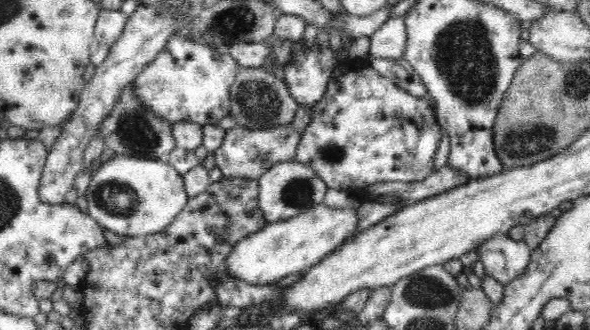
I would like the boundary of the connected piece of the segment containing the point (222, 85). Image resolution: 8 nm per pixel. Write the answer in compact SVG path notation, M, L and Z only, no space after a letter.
M175 34L173 39L166 44L163 51L159 51L154 59L151 59L147 66L135 77L132 82L134 93L148 109L153 111L157 117L173 124L181 122L191 122L200 126L218 123L229 116L231 112L231 87L235 82L241 65L237 59L233 58L228 52L223 53L221 50L199 43L189 37Z

